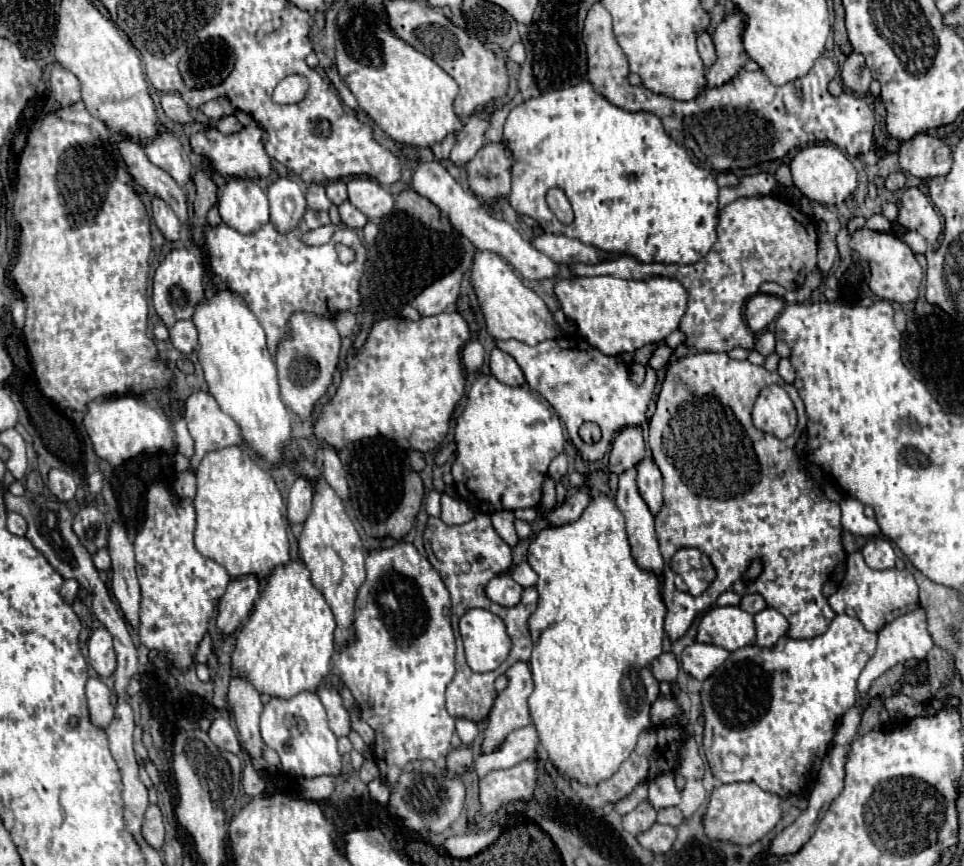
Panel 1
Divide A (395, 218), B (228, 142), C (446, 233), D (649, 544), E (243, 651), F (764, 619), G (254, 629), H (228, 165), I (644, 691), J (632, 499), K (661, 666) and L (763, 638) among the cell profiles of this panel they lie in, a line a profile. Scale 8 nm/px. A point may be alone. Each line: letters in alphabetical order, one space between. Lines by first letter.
A C
B H
D J
E G
F L
I
K

